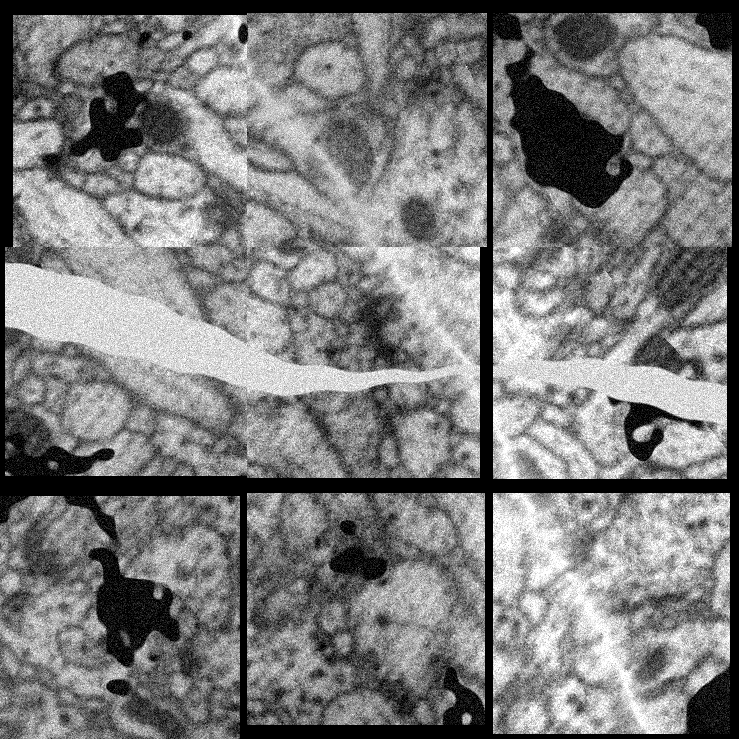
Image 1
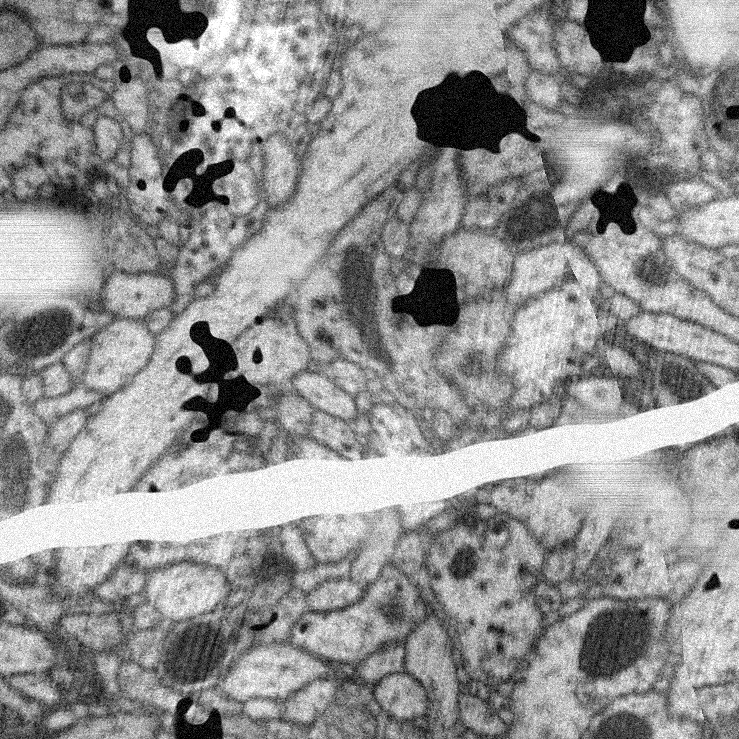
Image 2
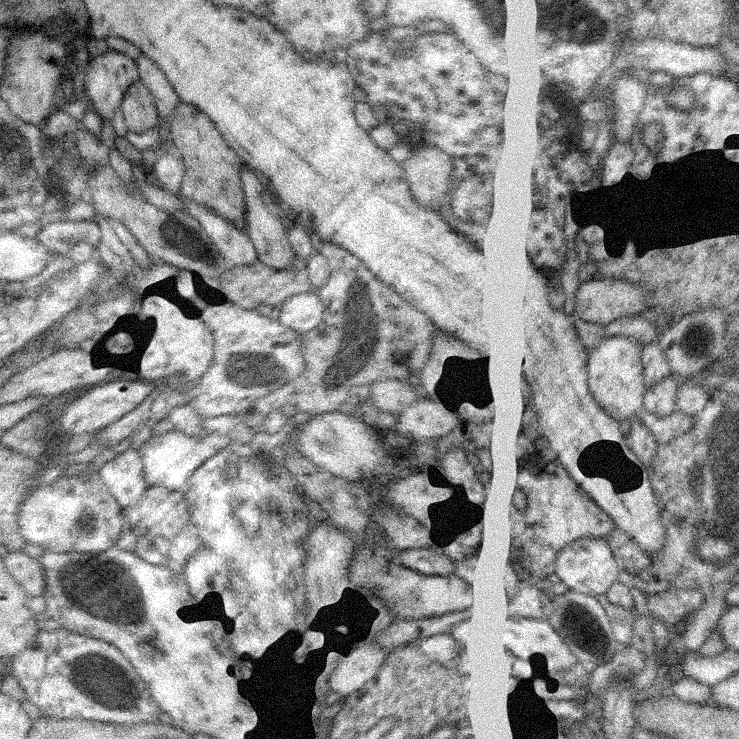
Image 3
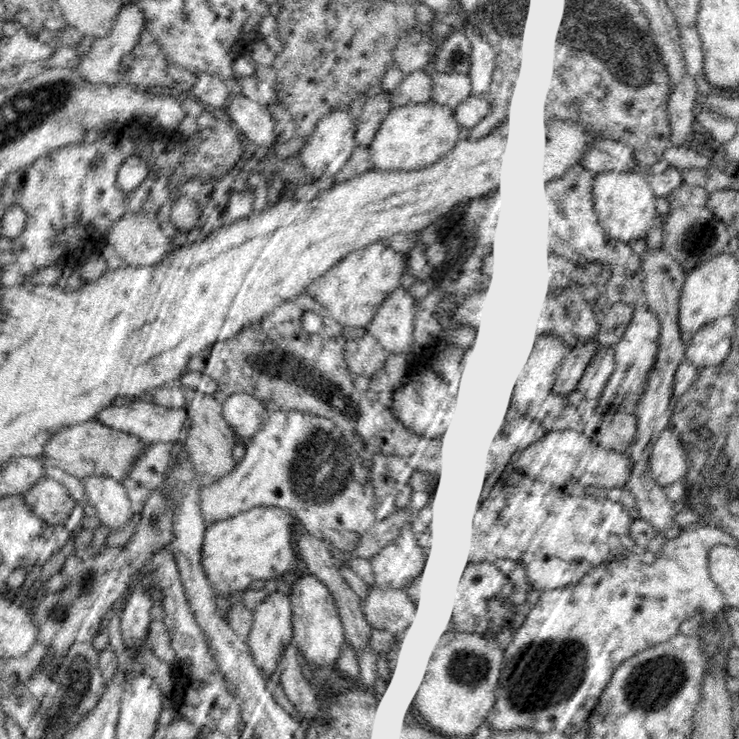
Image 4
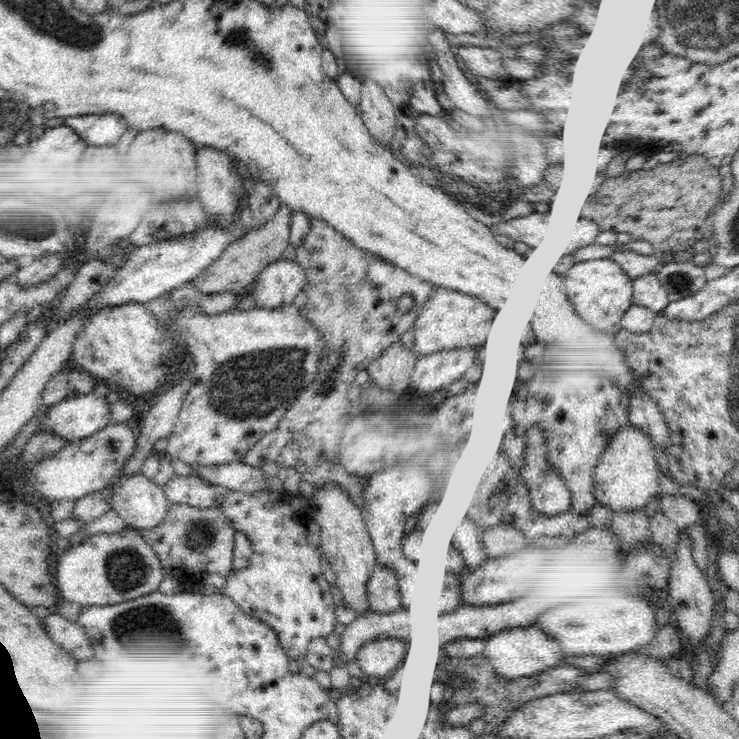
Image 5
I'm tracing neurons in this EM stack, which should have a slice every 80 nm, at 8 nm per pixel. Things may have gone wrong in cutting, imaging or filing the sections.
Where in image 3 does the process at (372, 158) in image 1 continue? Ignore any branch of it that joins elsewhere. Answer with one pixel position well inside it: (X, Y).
(416, 597)

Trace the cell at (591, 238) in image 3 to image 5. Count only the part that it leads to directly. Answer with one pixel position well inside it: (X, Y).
(531, 161)

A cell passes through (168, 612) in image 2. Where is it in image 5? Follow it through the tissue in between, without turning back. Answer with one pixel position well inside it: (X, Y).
(629, 468)

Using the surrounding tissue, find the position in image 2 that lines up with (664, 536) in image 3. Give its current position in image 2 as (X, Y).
(71, 560)

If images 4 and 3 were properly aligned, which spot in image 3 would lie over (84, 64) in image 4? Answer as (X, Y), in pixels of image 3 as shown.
(620, 36)

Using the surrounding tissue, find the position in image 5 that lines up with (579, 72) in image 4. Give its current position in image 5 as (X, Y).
(709, 372)

